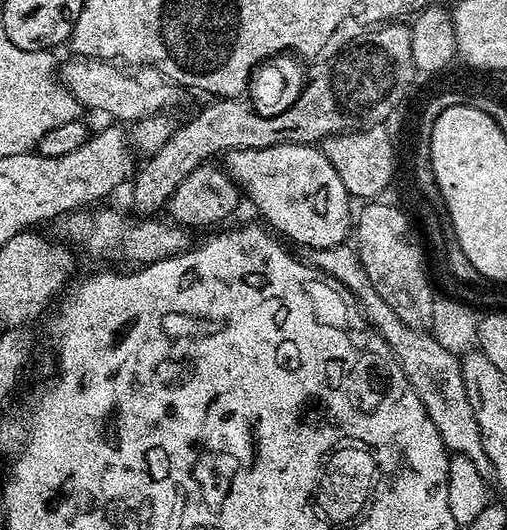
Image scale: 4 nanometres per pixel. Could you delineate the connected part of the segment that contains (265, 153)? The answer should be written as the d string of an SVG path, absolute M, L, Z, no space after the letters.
M281 143L264 149L234 149L225 152L225 159L224 167L229 176L244 192L245 198L250 198L258 206L259 213L267 219L265 222L279 236L287 235L292 242L299 243L305 249L341 247L351 238L352 196L348 189L344 189L344 181L340 181L336 169L332 169L332 161L328 161L328 157L324 157L317 146L308 143Z

